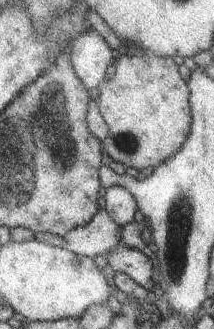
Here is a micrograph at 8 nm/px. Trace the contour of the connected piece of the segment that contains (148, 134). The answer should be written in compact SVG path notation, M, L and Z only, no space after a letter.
M151 52L144 53L139 55L139 57L131 57L131 55L126 55L121 57L118 61L116 61L113 75L110 79L103 85L102 92L99 100L100 112L108 126L110 127L110 133L107 138L102 141L102 145L104 151L109 154L113 160L117 162L121 162L127 168L135 168L136 170L143 169L151 169L154 167L157 169L161 166L161 163L165 161L165 159L172 158L177 155L177 153L181 152L187 144L187 141L190 139L190 133L192 132L194 118L192 115L192 104L191 104L191 89L189 83L183 79L183 75L181 75L181 60L175 58L163 58L158 57L157 54L153 54Z

